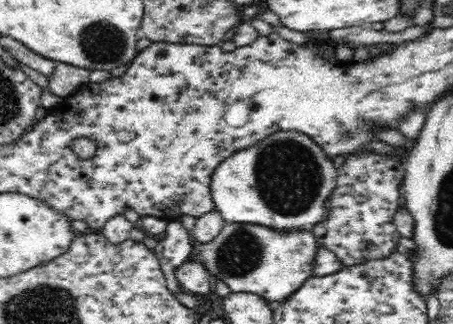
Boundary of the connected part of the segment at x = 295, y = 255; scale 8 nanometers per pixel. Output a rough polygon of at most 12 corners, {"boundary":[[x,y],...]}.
{"boundary":[[225,223],[199,246],[233,292],[282,302],[311,276],[310,230]]}

